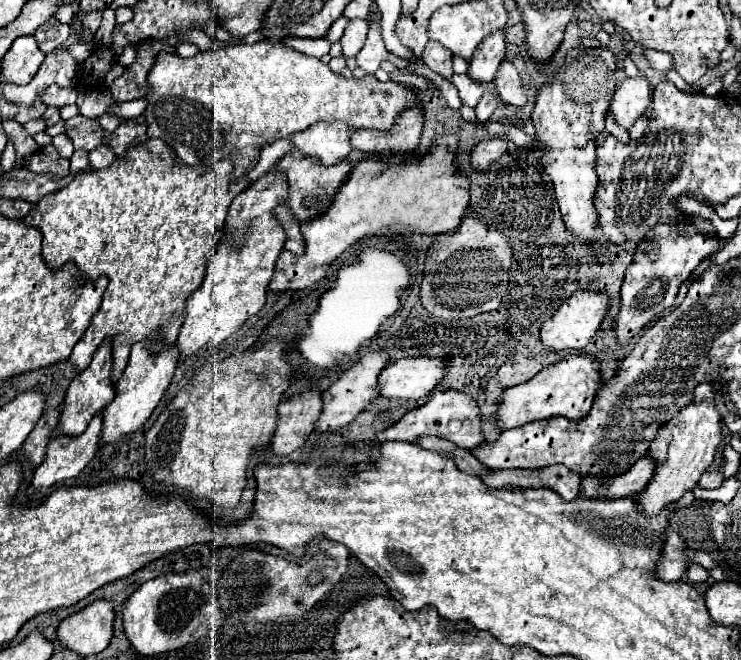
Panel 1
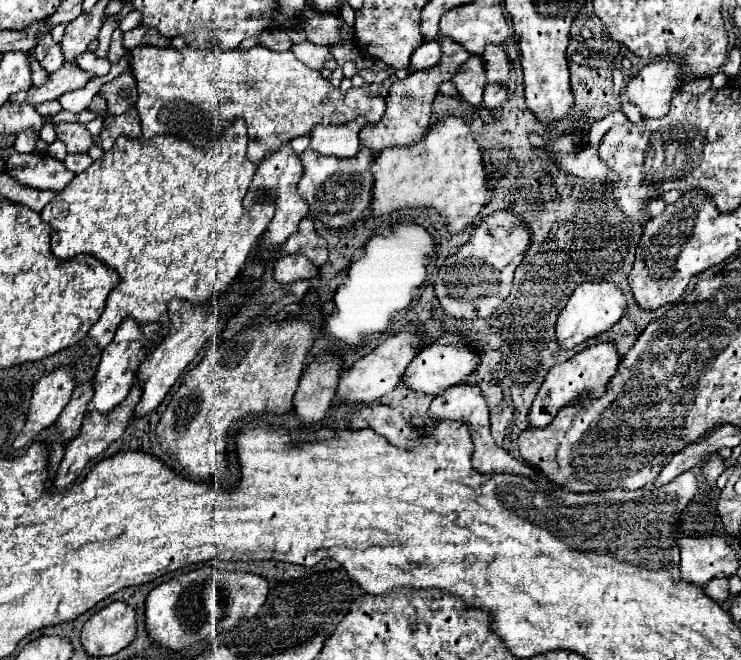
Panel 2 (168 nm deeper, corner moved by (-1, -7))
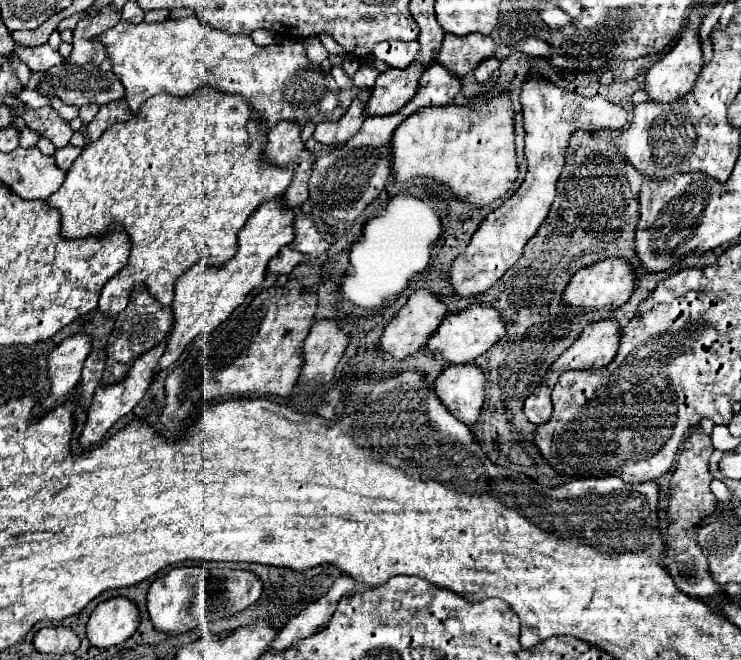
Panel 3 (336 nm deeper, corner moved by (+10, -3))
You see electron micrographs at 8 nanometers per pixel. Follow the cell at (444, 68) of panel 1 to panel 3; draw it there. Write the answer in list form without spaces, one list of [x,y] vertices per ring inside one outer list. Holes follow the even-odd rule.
[[[385,41],[385,43],[379,43],[373,51],[373,57],[379,59],[379,61],[373,61],[373,66],[380,73],[390,67],[405,69],[415,59],[417,53],[419,53],[417,41],[409,41],[409,43],[405,43],[405,41]]]

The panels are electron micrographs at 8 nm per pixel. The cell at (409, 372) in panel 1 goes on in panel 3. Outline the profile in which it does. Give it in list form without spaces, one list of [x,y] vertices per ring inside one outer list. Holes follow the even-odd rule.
[[[475,303],[459,313],[447,315],[441,327],[429,337],[427,351],[435,355],[435,359],[443,359],[447,363],[471,363],[479,355],[483,355],[491,345],[503,339],[505,327],[507,319],[503,319],[491,303]]]

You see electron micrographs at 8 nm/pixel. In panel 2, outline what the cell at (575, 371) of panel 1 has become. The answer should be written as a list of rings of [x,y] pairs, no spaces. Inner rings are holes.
[[[600,343],[600,345],[592,345],[588,349],[584,349],[582,353],[574,355],[572,359],[564,361],[564,363],[558,363],[554,365],[540,391],[536,393],[534,401],[532,401],[532,407],[528,411],[528,421],[530,421],[530,427],[544,427],[544,425],[550,425],[552,419],[556,417],[556,413],[568,405],[568,403],[574,403],[578,401],[578,397],[598,397],[606,391],[610,379],[616,375],[616,369],[618,369],[618,363],[620,363],[620,357],[618,357],[618,351],[614,345],[610,343]]]

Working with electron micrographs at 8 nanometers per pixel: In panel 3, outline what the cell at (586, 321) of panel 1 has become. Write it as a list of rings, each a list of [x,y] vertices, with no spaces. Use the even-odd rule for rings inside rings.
[[[607,257],[585,269],[579,269],[563,293],[563,301],[575,309],[617,309],[629,301],[637,287],[635,269],[627,259]]]

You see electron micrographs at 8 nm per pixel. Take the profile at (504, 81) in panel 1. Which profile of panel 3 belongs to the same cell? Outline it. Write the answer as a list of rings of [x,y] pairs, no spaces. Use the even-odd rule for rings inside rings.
[[[447,33],[435,61],[441,63],[445,69],[453,71],[453,75],[463,77],[493,53],[495,53],[495,43],[489,35],[473,33],[473,35],[457,37]]]

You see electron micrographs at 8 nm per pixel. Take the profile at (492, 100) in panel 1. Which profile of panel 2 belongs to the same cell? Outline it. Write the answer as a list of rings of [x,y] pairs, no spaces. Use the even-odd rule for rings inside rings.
[[[488,85],[488,87],[484,89],[484,105],[486,105],[490,111],[502,107],[504,101],[506,101],[506,87]]]

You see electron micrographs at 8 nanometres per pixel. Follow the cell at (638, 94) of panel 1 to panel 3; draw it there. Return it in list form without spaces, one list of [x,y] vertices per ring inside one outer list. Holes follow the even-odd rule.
[[[693,7],[687,27],[681,33],[681,39],[677,41],[677,45],[661,59],[657,61],[645,75],[645,91],[651,95],[653,101],[659,103],[671,103],[675,99],[679,99],[681,95],[689,93],[693,89],[693,83],[697,79],[697,75],[701,73],[705,61],[703,61],[703,53],[701,53],[701,39],[699,39],[699,27],[703,23],[703,11],[699,11],[699,7]]]

